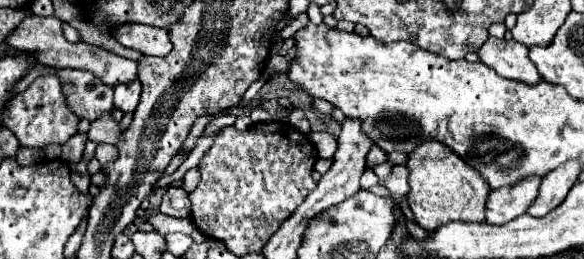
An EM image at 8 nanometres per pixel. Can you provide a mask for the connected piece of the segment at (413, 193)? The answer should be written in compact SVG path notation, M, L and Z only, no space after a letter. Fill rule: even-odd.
M424 141L420 143L406 161L408 169L408 205L414 213L416 223L426 229L434 231L438 225L450 221L482 221L484 217L484 203L490 193L490 187L474 169L470 169L454 151L438 141Z

